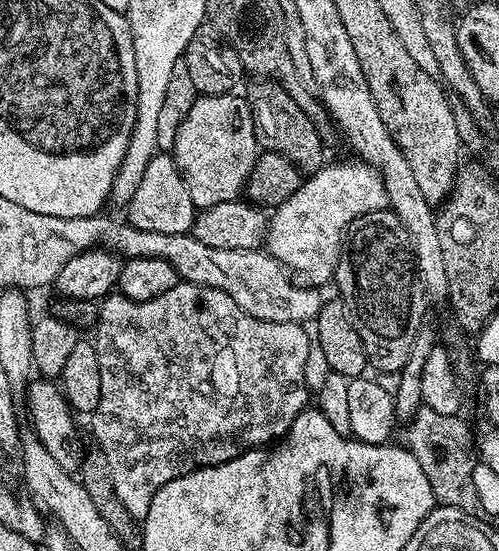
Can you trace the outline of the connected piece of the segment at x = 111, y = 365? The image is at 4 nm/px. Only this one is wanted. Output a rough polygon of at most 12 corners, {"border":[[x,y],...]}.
{"border":[[181,282],[108,294],[91,432],[136,522],[278,441],[302,324]]}

